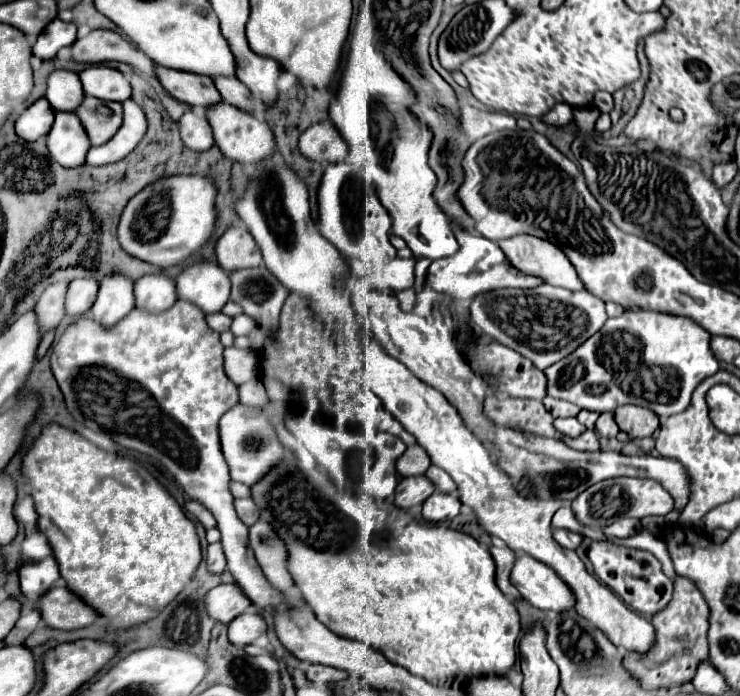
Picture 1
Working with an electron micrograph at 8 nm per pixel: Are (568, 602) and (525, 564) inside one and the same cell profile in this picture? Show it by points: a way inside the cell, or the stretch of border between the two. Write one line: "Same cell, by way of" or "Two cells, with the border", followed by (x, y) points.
Same cell, by way of (551, 575)

